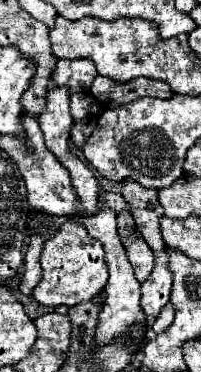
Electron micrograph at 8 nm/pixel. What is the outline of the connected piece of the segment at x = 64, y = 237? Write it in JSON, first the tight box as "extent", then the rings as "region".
{"extent":[32,219,108,309],"region":[[[68,219],[60,225],[56,235],[44,243],[40,265],[44,275],[42,275],[42,281],[36,285],[32,297],[40,305],[46,305],[52,309],[58,305],[74,307],[82,301],[90,301],[94,295],[98,295],[104,289],[108,281],[108,267],[104,263],[104,247],[100,245],[100,241],[88,237],[88,231],[84,229],[84,225],[78,225]]]}

